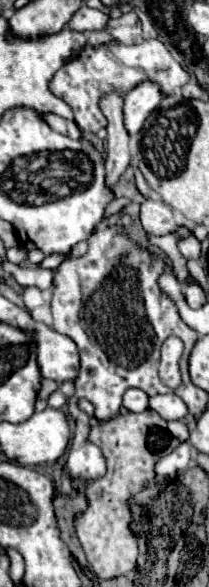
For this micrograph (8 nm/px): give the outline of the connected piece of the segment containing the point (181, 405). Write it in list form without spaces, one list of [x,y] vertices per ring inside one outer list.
[[[163,394],[163,396],[151,396],[149,408],[155,410],[165,420],[181,420],[187,416],[187,406],[177,394]]]

